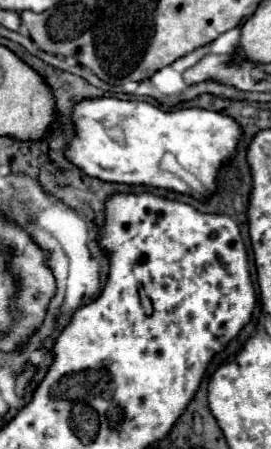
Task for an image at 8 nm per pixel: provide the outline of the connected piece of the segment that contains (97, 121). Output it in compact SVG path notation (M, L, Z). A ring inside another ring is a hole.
M115 97L83 99L75 103L71 119L75 125L75 135L65 147L65 157L83 173L101 181L189 193L197 200L203 200L217 191L217 169L235 155L235 147L241 139L239 123L223 113L199 107L163 111L147 101L121 101Z

